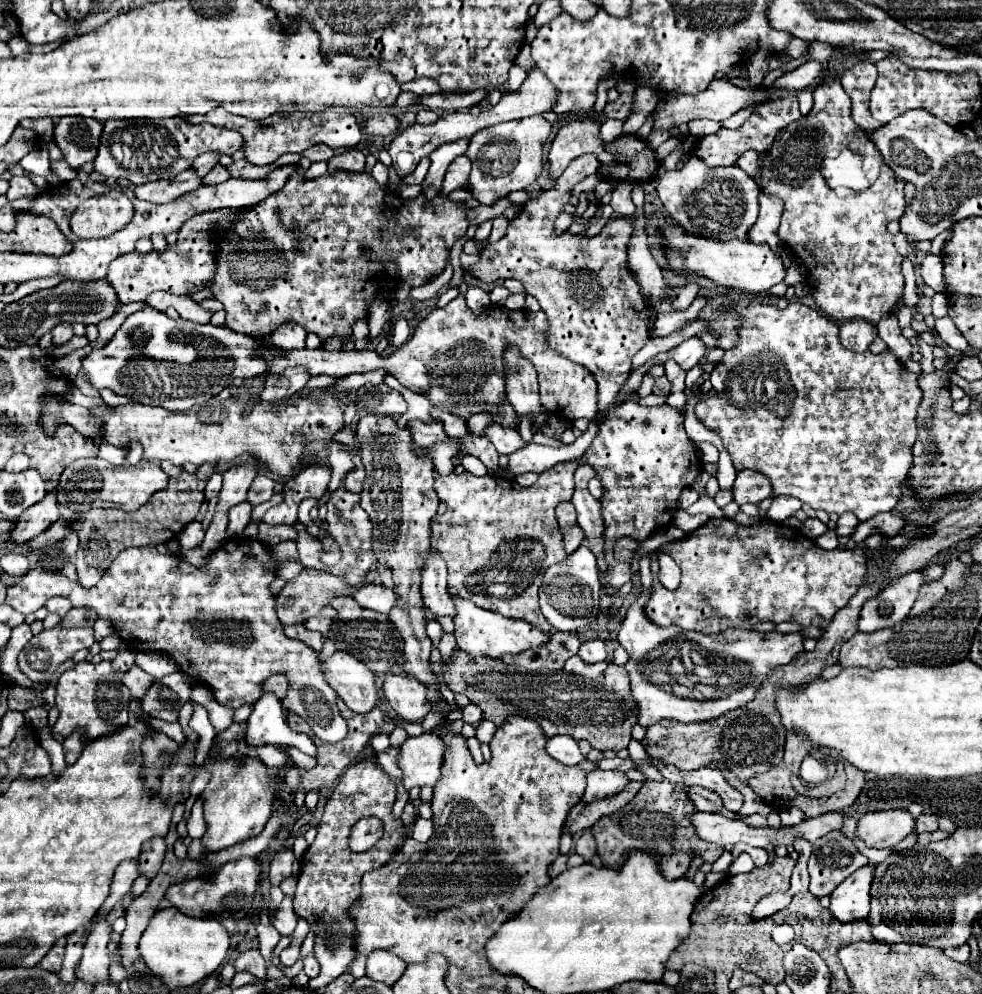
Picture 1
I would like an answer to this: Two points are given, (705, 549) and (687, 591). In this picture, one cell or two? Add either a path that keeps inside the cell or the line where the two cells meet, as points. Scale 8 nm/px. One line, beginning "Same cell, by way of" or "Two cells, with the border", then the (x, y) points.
Same cell, by way of (706, 571)

